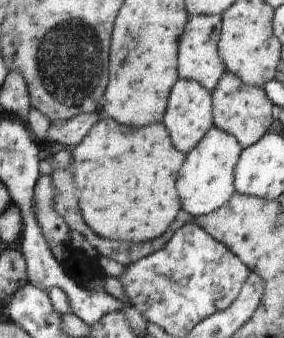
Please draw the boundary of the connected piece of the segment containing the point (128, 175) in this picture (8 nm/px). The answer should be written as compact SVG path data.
M102 116L99 119L99 122L91 128L89 134L87 134L87 136L85 136L77 146L70 148L70 150L72 152L72 156L77 156L77 164L75 164L75 168L77 168L77 182L81 182L81 184L79 184L79 188L81 188L81 190L79 190L79 196L81 196L81 212L85 212L84 220L88 223L89 228L97 234L97 236L101 236L109 240L144 243L159 239L160 236L172 226L172 223L175 222L176 216L182 210L181 200L177 192L176 180L177 175L180 173L179 168L181 168L187 156L185 153L179 152L177 148L173 146L171 137L169 136L167 127L164 123L153 123L141 127L130 127L119 124L116 120L110 119L107 116Z

